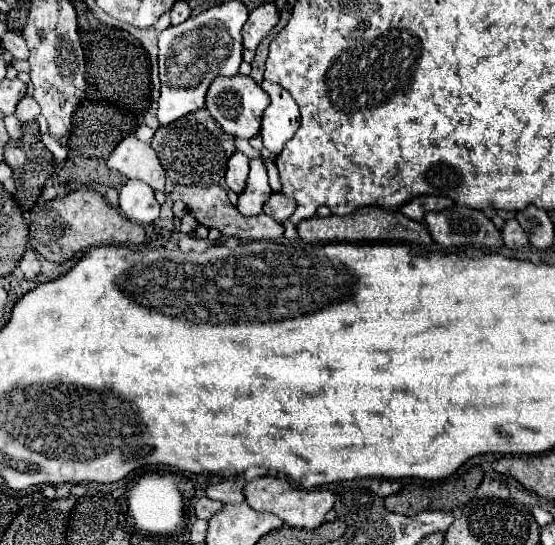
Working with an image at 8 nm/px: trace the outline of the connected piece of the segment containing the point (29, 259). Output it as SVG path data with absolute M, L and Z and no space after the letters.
M26 250L26 254L24 254L24 258L20 260L18 268L22 270L24 278L36 278L36 276L40 274L40 260L38 260L36 252L34 252L34 250Z

